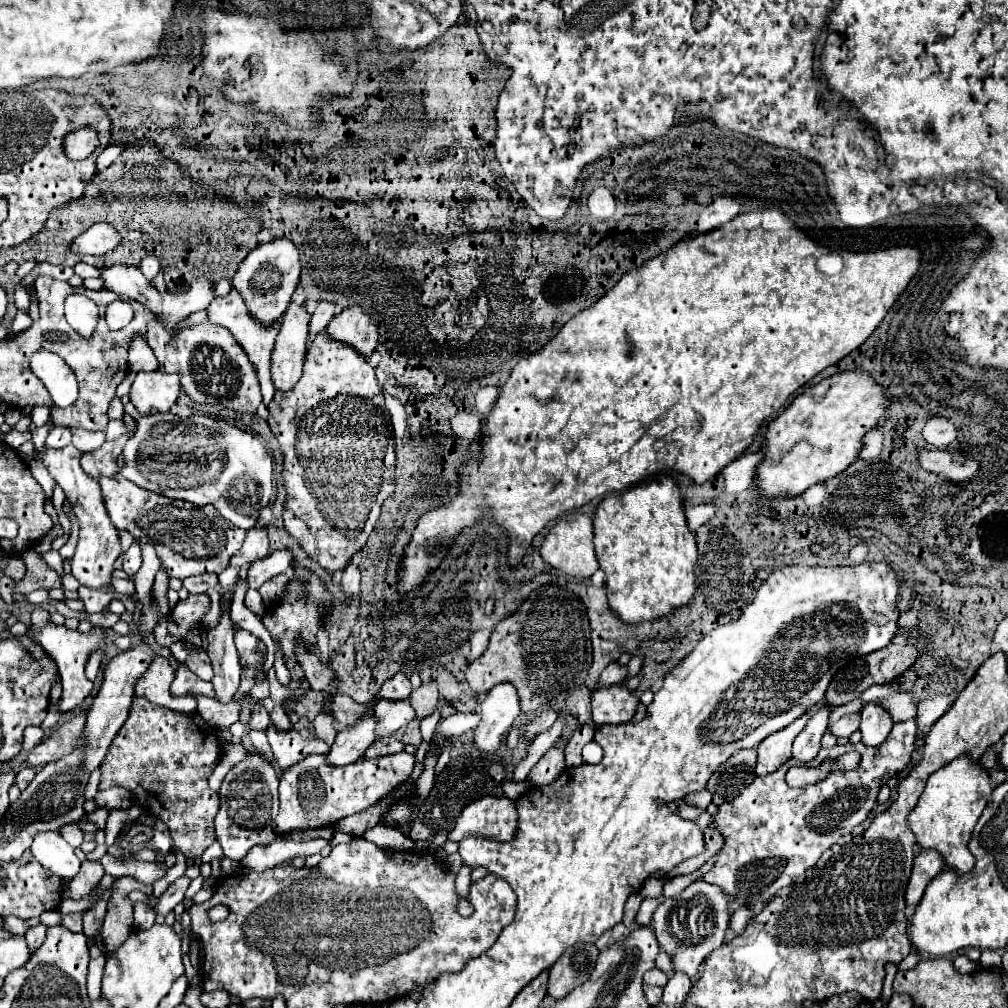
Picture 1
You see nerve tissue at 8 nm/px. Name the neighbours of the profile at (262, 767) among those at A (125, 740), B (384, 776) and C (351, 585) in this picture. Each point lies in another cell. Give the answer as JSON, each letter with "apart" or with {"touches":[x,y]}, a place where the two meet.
{"A":{"touches":[216,814]},"B":{"touches":[279,806]},"C":"apart"}

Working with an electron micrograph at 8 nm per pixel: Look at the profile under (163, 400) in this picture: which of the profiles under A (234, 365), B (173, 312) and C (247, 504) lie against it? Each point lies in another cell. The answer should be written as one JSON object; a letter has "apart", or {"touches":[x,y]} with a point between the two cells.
{"A":{"touches":[175,375]},"B":"apart","C":{"touches":[157,413]}}

